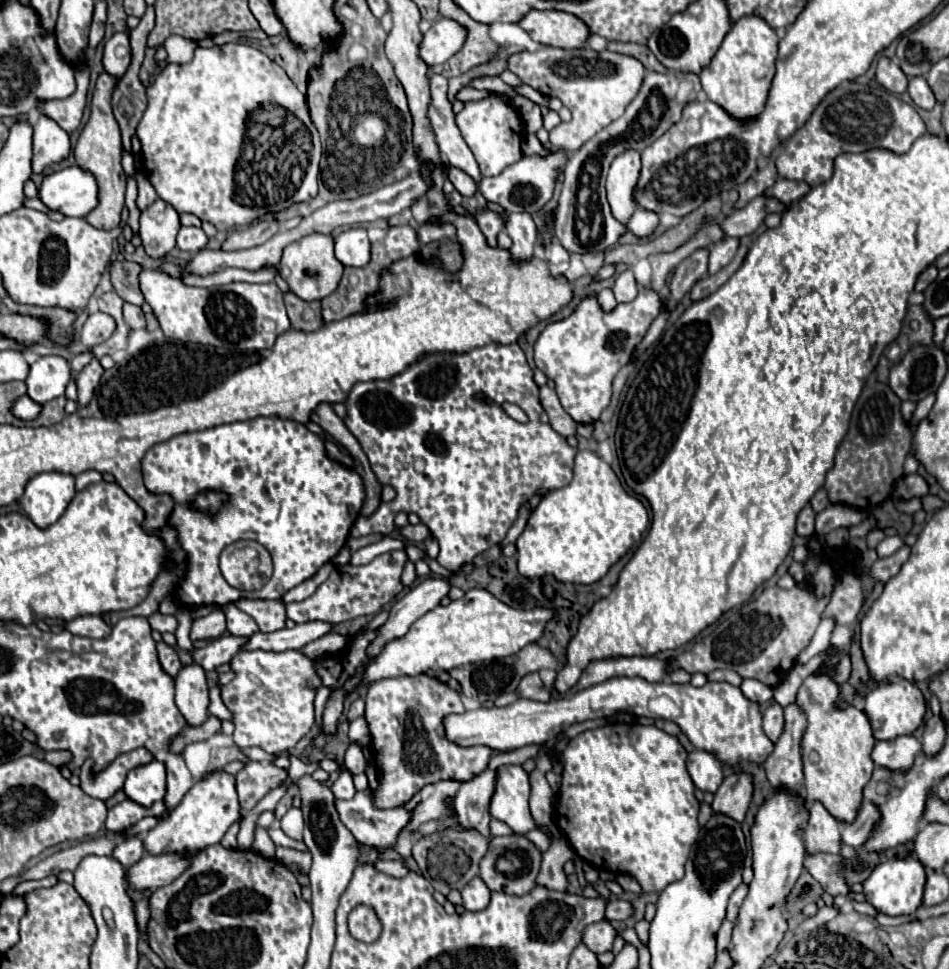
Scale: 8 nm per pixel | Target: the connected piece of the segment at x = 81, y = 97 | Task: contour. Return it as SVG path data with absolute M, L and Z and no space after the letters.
M85 64L75 68L75 80L77 80L77 90L69 98L45 102L39 106L39 112L53 118L69 134L81 124L81 118L83 118L85 96L89 86L89 68Z

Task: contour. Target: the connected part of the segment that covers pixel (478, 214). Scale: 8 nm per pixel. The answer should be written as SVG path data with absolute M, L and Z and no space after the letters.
M487 208L482 211L469 212L469 214L477 218L477 224L479 224L483 236L487 238L487 244L491 248L497 248L497 234L499 234L499 230L503 230L501 218L497 218L497 214L493 214Z

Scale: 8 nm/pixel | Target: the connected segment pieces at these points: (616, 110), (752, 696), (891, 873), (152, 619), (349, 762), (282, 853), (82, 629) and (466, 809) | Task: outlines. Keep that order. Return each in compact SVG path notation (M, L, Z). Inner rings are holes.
M547 46L535 52L523 50L507 58L507 68L515 72L527 86L539 90L545 96L559 98L563 106L571 110L573 118L569 122L561 122L549 130L551 144L569 152L575 152L581 144L593 138L593 134L617 120L625 112L625 106L635 98L645 76L645 68L639 60L609 50L597 54L591 48L561 50Z
M745 680L741 684L741 690L743 690L743 694L749 700L759 702L759 704L763 704L763 702L767 702L767 700L773 698L773 688L767 686L767 684L763 684L763 682L759 682L759 680Z
M915 856L905 858L889 858L873 868L869 878L863 882L863 894L869 904L873 904L879 912L887 916L903 916L913 914L923 900L923 888L925 888L925 868Z
M155 612L149 616L149 626L153 630L159 630L161 634L163 632L175 632L177 630L177 618L171 616L171 614L161 614L161 612Z
M351 742L349 744L349 748L347 748L347 752L345 752L345 766L347 766L347 770L351 772L351 774L359 774L359 772L363 772L365 770L365 764L367 764L367 760L365 760L365 750L367 750L369 746L363 746L363 744L357 744L357 742Z
M279 846L279 848L277 848L277 860L283 862L285 866L299 864L305 872L309 870L309 854L307 854L307 852L299 852L299 850L293 850L293 848L283 848L283 846Z
M81 616L81 618L75 618L75 620L67 622L65 628L71 634L87 636L87 638L95 638L95 640L107 638L111 634L111 626L107 626L99 616Z
M485 770L469 782L463 782L455 796L457 820L465 828L479 830L485 838L489 834L489 798L493 794L493 770Z

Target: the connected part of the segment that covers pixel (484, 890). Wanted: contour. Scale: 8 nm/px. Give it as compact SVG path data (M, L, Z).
M477 876L473 878L463 890L461 890L461 896L463 896L463 908L465 910L471 910L471 912L479 912L479 910L485 910L487 904L489 904L489 888L485 886L485 882Z

